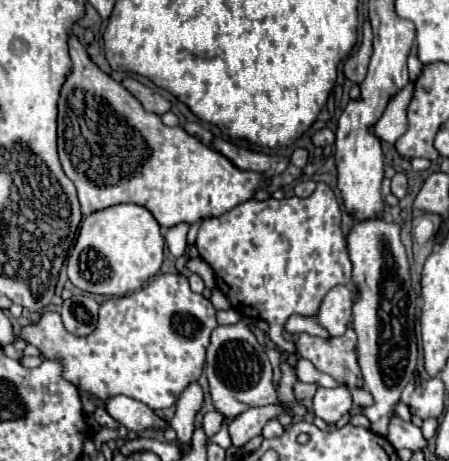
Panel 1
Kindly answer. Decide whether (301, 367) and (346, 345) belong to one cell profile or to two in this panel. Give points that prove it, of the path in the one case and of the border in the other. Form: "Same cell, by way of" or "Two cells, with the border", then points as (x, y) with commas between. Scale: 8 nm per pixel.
Two cells, with the border (298, 357), (310, 360), (318, 371), (327, 373), (339, 384)

